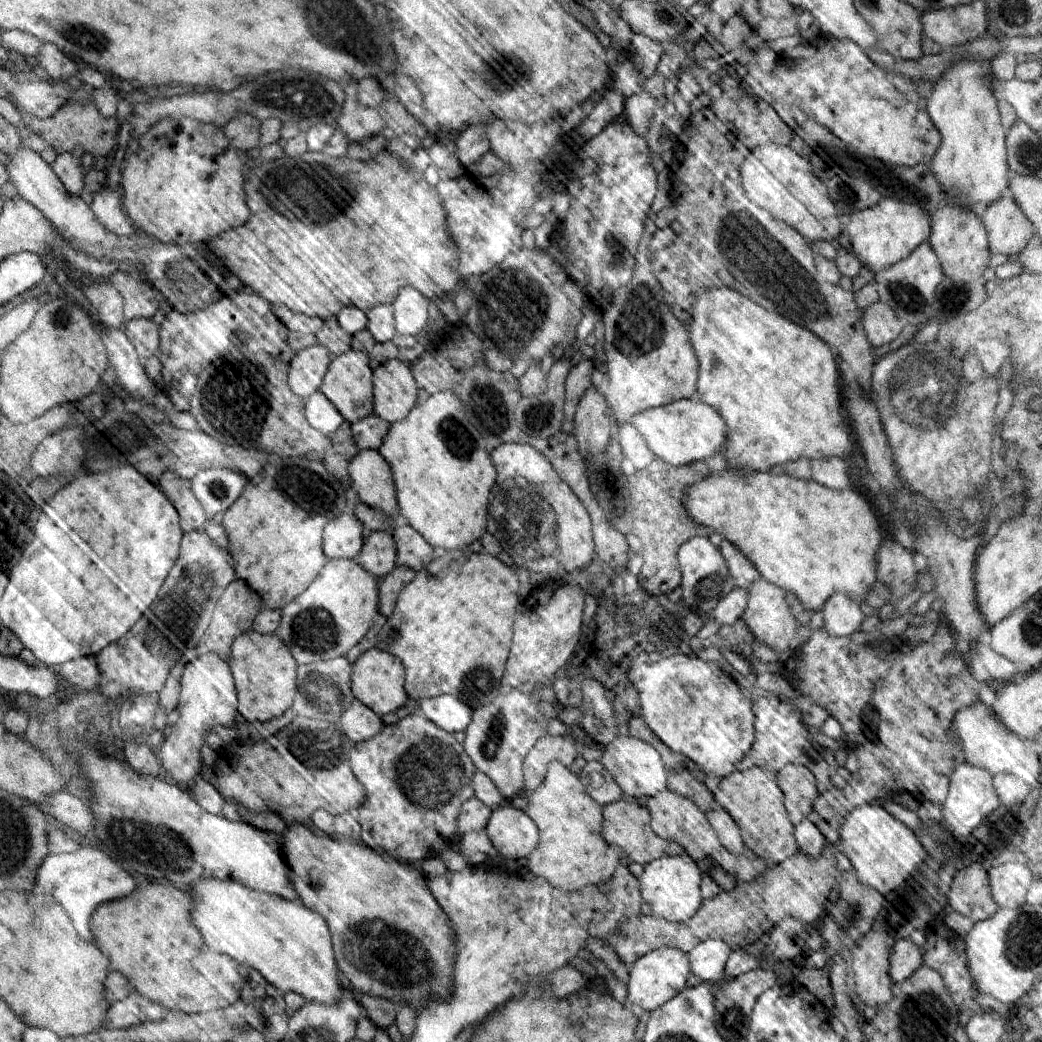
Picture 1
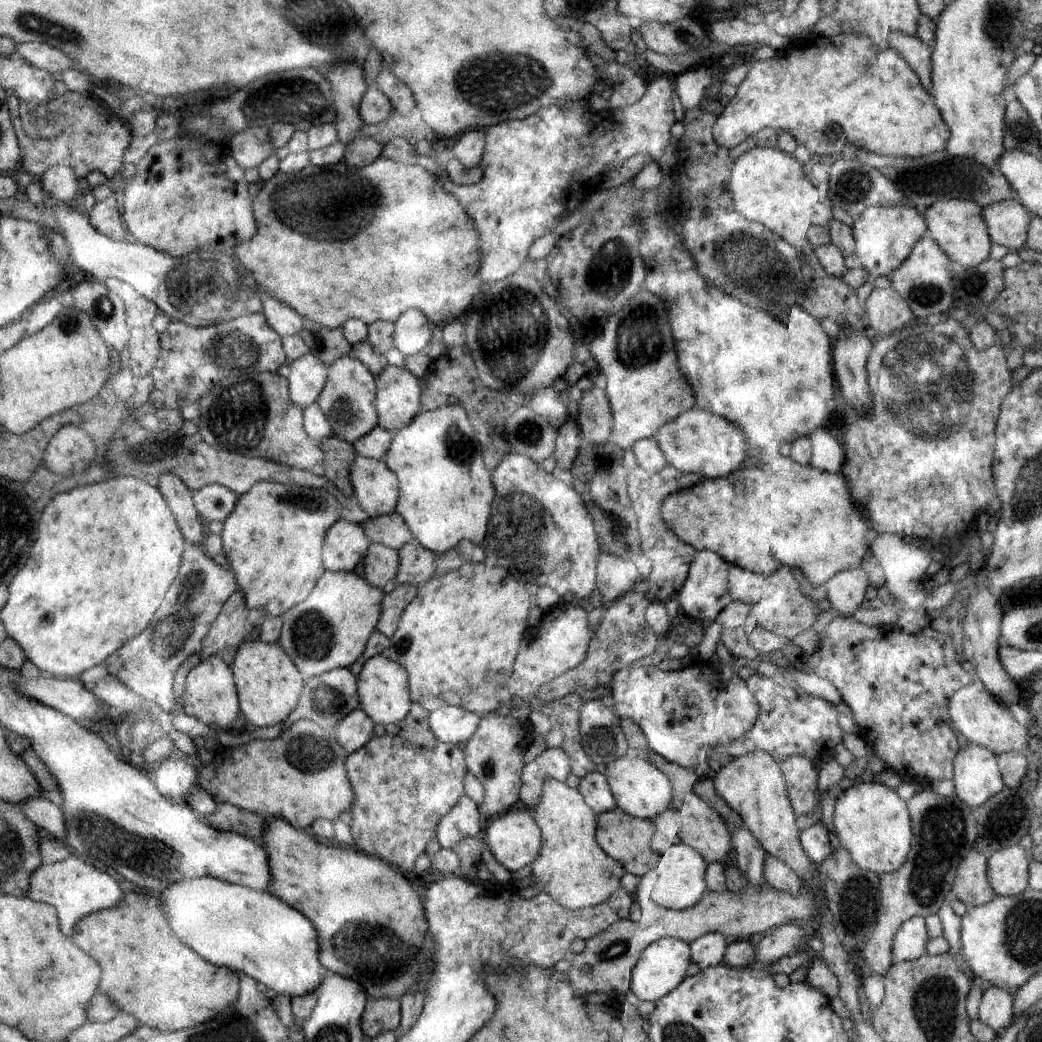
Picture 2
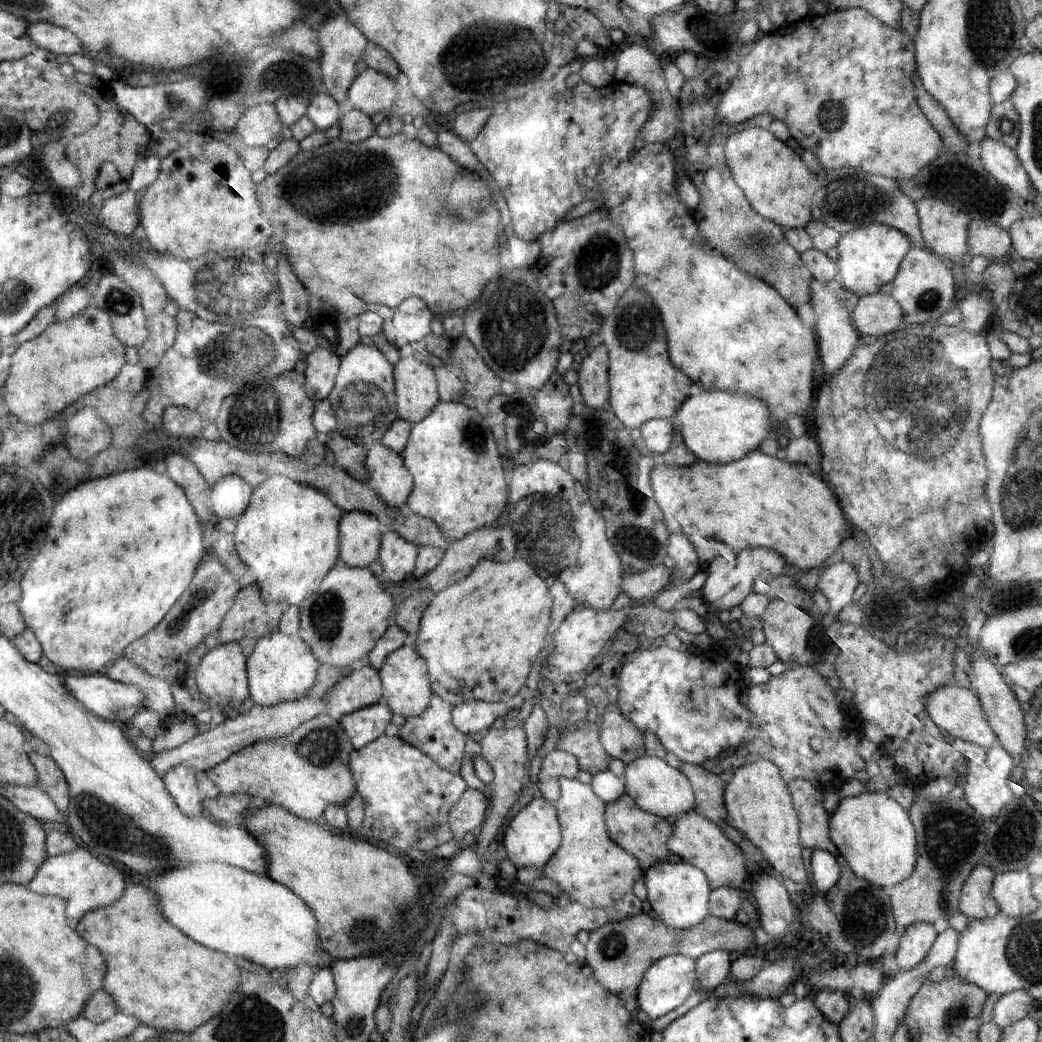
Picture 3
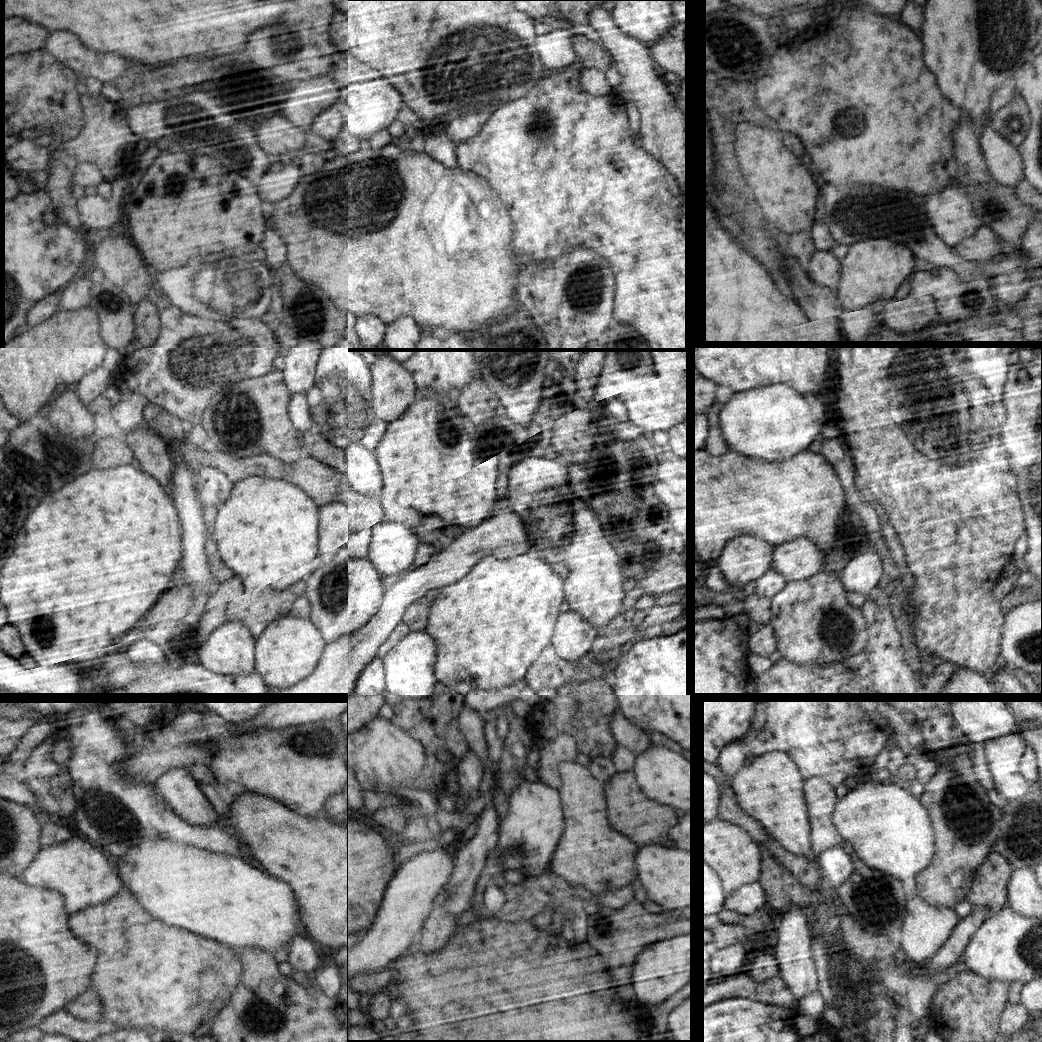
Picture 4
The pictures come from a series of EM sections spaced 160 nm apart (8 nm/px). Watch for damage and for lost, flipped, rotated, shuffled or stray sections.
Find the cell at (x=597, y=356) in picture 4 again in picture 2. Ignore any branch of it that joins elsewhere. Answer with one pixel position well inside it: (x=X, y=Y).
(x=596, y=414)

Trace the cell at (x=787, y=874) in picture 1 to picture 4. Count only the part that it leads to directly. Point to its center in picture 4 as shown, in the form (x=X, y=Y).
(x=620, y=936)

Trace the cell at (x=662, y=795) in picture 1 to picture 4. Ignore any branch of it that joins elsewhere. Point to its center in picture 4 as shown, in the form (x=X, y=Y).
(x=735, y=857)

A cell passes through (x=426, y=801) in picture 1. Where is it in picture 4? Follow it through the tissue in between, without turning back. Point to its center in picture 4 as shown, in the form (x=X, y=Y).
(x=385, y=758)

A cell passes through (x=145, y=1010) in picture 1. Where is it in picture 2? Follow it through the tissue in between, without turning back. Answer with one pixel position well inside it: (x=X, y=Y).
(x=105, y=1035)

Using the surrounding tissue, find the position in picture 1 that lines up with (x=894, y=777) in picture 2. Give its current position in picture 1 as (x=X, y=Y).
(x=891, y=789)

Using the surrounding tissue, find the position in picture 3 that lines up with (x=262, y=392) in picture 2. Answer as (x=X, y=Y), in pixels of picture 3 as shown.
(x=274, y=387)

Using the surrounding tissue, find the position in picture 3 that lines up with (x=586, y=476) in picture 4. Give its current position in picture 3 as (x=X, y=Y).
(x=592, y=484)

